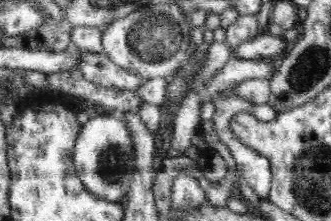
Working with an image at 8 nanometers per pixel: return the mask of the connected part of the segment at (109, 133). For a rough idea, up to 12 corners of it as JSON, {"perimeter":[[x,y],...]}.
{"perimeter":[[127,121],[82,125],[73,163],[83,186],[119,202],[135,171]]}

